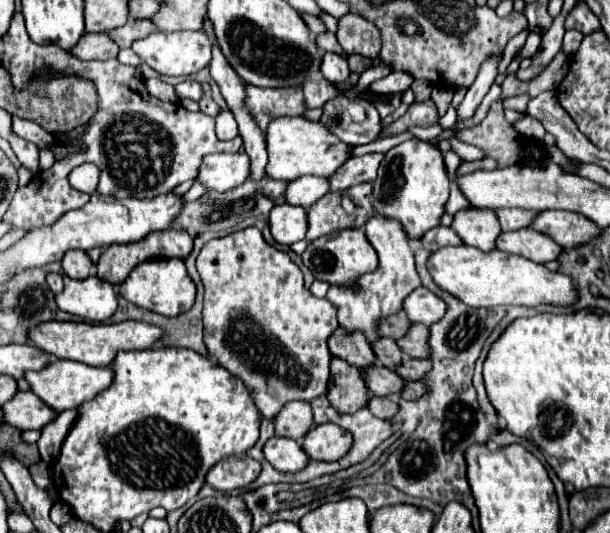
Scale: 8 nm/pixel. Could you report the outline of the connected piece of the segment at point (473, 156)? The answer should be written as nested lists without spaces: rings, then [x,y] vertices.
[[[451,138],[451,144],[453,144],[453,150],[455,150],[463,160],[483,160],[483,158],[487,156],[485,150],[477,148],[477,146],[473,146],[473,144],[465,144],[465,142],[457,140],[457,138]]]

